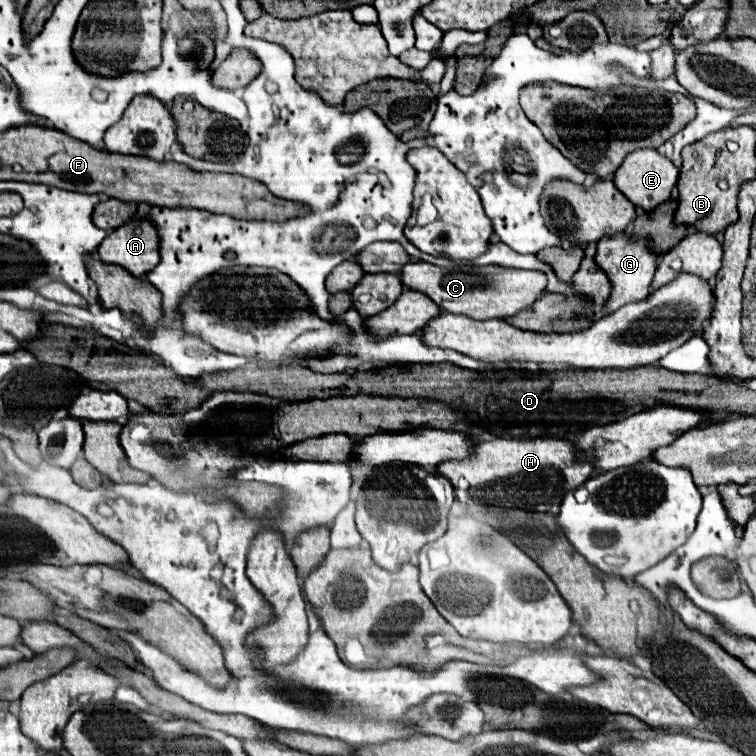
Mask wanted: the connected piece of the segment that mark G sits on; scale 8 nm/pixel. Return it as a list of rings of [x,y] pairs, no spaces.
[[[619,234],[613,238],[601,238],[597,242],[595,262],[609,276],[609,282],[611,282],[611,294],[603,306],[603,314],[615,312],[627,302],[639,302],[639,300],[649,296],[651,280],[653,280],[653,274],[657,270],[657,256],[649,250],[649,242],[645,242],[645,240],[633,242],[625,234]]]

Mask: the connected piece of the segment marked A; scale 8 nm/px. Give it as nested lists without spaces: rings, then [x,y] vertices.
[[[131,220],[125,226],[109,232],[99,244],[101,262],[119,264],[135,278],[145,276],[159,262],[159,238],[147,220]]]

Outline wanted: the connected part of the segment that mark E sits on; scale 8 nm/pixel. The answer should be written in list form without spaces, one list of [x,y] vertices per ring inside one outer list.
[[[643,148],[643,150],[631,152],[623,160],[619,170],[615,172],[613,184],[633,206],[639,206],[645,212],[649,212],[649,210],[657,208],[659,204],[671,200],[671,192],[673,192],[673,186],[677,184],[677,180],[679,180],[679,170],[673,166],[671,160],[667,160],[653,148]]]

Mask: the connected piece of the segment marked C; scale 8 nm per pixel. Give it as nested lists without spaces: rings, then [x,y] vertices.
[[[411,262],[401,270],[401,282],[409,290],[429,296],[441,310],[451,314],[465,314],[473,320],[507,318],[519,310],[531,306],[545,290],[545,274],[529,270],[513,270],[499,266],[473,266],[469,262],[457,262],[449,268],[439,268],[427,262]]]

